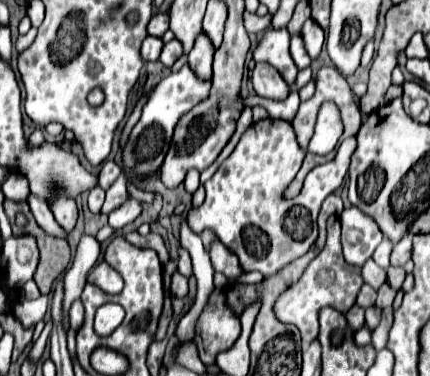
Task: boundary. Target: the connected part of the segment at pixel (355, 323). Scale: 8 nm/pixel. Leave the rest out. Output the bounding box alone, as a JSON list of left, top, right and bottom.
[344,305,366,333]

